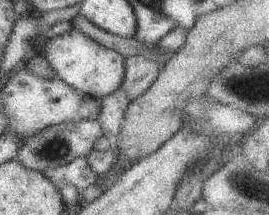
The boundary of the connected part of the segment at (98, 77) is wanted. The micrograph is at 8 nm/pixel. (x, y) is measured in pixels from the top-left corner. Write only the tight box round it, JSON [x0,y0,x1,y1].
[42,27,125,101]

